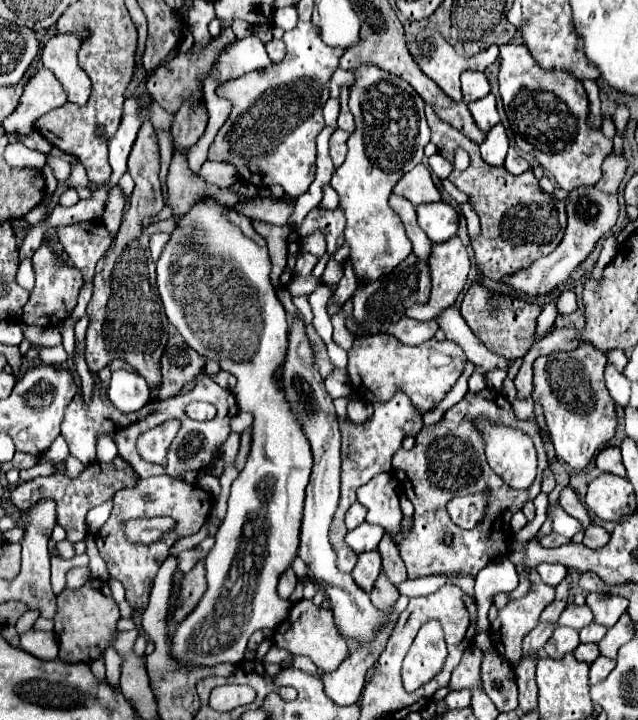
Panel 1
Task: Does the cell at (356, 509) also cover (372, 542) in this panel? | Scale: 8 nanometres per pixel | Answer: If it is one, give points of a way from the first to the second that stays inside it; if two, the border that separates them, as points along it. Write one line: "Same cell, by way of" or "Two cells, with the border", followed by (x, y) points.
Two cells, with the border (347, 531), (352, 531), (352, 529), (355, 529), (356, 527), (358, 527), (358, 525), (361, 525), (365, 522)

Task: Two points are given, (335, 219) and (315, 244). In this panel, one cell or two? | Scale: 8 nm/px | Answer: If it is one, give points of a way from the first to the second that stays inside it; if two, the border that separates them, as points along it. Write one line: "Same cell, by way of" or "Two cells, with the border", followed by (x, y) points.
Two cells, with the border (302, 237), (308, 236), (309, 234), (312, 234), (313, 232), (317, 231), (324, 232), (325, 240), (327, 241), (327, 253)

